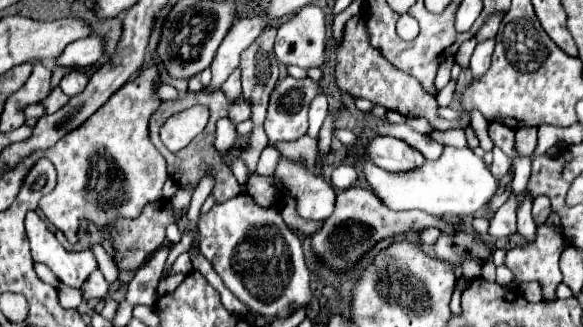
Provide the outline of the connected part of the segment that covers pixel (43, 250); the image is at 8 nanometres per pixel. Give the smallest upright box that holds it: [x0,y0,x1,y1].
[26,212,98,288]

